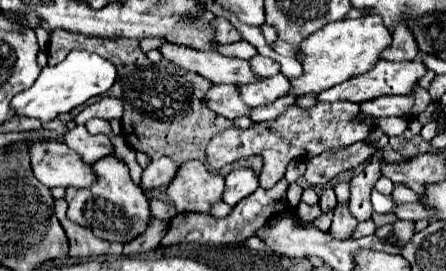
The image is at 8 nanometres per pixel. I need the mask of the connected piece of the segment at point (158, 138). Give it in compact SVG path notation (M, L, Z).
M57 30L49 38L47 56L49 64L59 64L73 48L83 48L87 52L95 52L107 60L111 60L117 66L117 84L101 96L90 98L85 104L74 108L70 113L77 116L84 107L99 101L104 96L115 96L123 100L125 114L121 118L123 124L123 136L125 140L139 152L153 152L149 154L153 160L161 156L171 156L177 160L189 160L197 158L209 167L207 163L207 144L215 134L225 132L227 128L233 128L233 120L225 116L217 116L213 110L205 104L205 94L213 86L207 78L201 74L195 74L191 70L185 70L169 60L161 60L159 64L153 64L141 50L137 40L101 40L101 38L89 38L89 36L77 36L73 32Z

